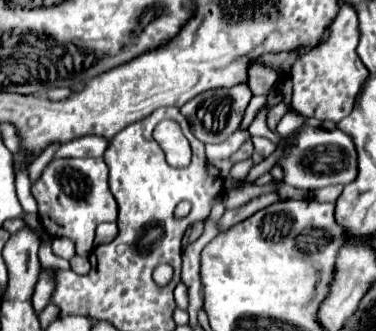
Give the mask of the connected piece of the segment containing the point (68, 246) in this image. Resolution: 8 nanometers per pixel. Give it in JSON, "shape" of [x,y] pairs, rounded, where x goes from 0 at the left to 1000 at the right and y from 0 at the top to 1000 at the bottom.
{"shape":[[[146,719],[136,749],[157,779],[173,779],[173,785],[189,785],[199,773],[199,737],[184,719]]]}

